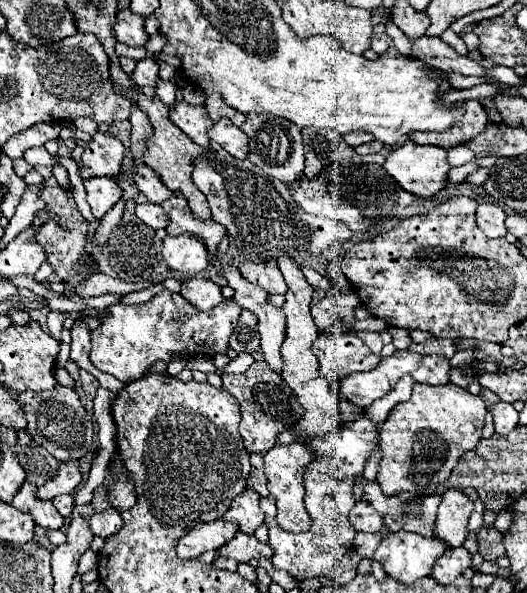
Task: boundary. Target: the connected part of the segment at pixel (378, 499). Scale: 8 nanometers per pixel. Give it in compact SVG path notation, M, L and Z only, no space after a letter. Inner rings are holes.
M363 474L355 476L355 484L363 488L363 500L371 502L377 512L381 512L385 526L389 532L415 532L425 538L431 538L435 532L439 496L423 496L415 498L411 492L397 492L395 496L383 494L379 482L367 482Z

